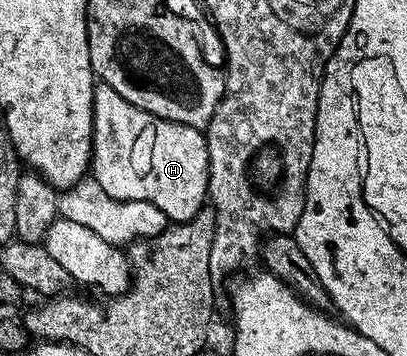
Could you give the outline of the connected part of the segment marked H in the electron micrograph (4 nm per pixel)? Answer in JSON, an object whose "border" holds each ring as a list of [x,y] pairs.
{"border":[[[103,82],[97,83],[92,90],[92,162],[90,165],[90,176],[98,182],[98,186],[102,186],[102,190],[106,190],[106,194],[110,194],[110,198],[115,200],[145,200],[154,206],[158,206],[158,210],[162,210],[162,214],[168,216],[169,221],[183,222],[192,220],[200,213],[200,209],[205,207],[208,200],[208,138],[201,129],[194,126],[186,126],[178,122],[170,122],[158,118],[154,114],[150,114],[146,110],[142,110],[138,106],[134,106],[130,102],[126,102],[126,98],[122,98],[118,94],[118,90],[114,90],[109,84]]]}

